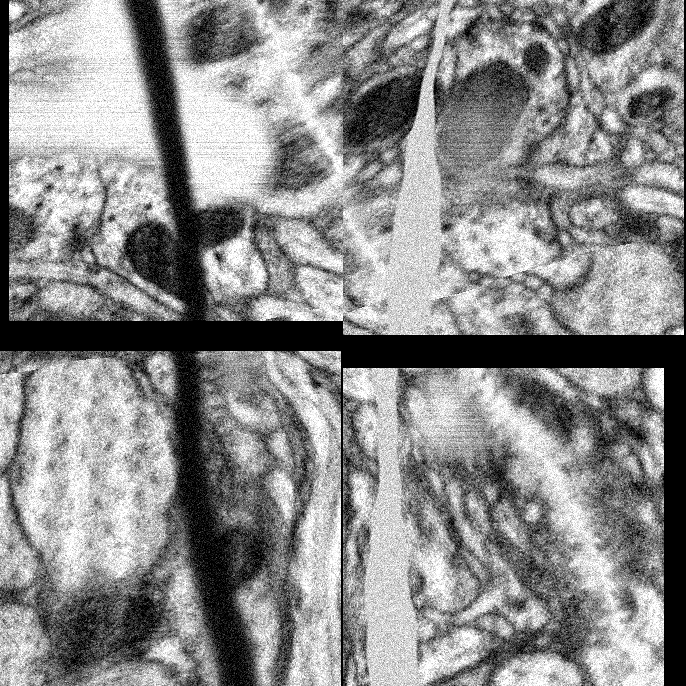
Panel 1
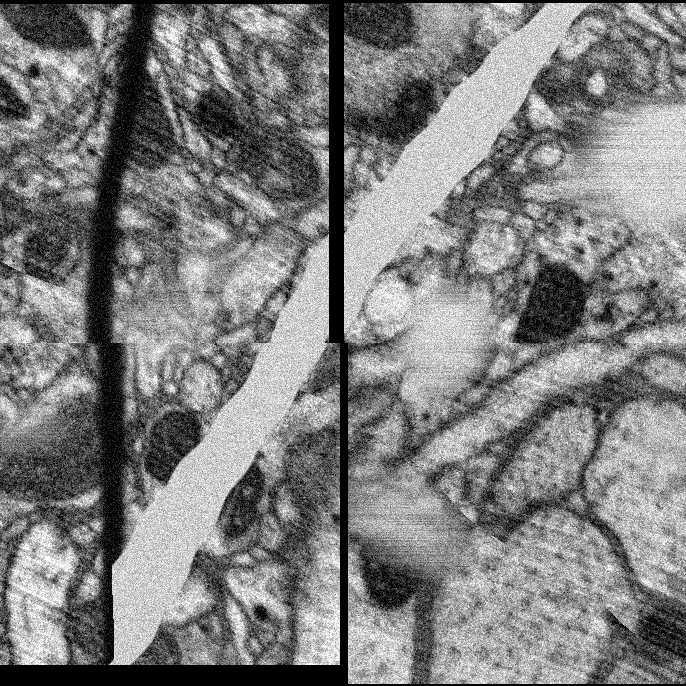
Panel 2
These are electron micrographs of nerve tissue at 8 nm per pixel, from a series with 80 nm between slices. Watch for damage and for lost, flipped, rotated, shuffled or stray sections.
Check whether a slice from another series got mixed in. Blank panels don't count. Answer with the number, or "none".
none

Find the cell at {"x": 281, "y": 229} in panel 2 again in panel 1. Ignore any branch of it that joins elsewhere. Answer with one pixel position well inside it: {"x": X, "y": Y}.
{"x": 330, "y": 294}

